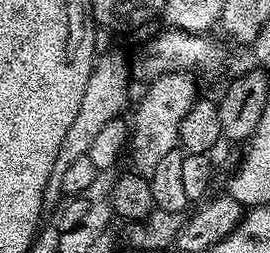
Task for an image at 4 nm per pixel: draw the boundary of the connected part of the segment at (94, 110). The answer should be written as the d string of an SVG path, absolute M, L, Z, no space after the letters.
M118 50L102 53L91 68L89 82L85 86L85 95L81 97L81 107L73 118L73 126L69 126L69 134L61 142L61 150L57 150L57 162L53 162L53 170L49 174L49 182L45 186L43 203L55 206L60 203L63 191L61 190L61 174L65 174L65 166L77 158L86 156L89 146L93 146L96 135L108 122L120 119L124 115L123 107L127 104L127 91L133 81L133 68Z

